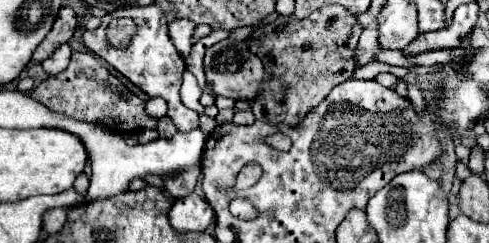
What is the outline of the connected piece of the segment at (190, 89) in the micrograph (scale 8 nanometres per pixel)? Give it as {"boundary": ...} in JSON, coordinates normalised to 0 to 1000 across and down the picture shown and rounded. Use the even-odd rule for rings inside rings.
{"boundary":[[[378,288],[374,296],[374,354],[370,354],[370,412],[382,444],[391,444],[407,469],[417,469],[419,444],[407,428],[407,395],[411,395],[411,370],[403,354],[399,313],[387,288]]]}

